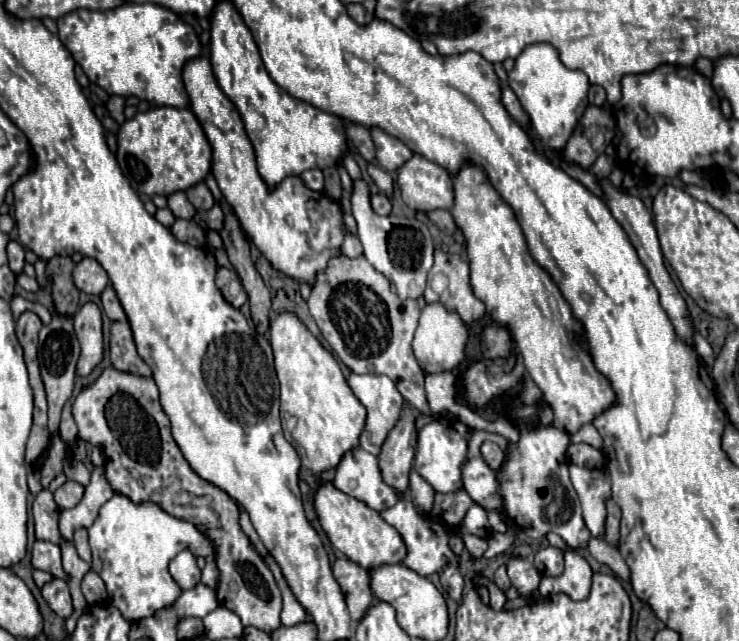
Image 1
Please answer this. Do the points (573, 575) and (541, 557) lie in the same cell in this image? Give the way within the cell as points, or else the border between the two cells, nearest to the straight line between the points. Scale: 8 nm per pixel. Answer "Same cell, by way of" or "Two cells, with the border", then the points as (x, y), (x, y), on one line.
Two cells, with the border (541, 577), (558, 577), (561, 576), (561, 573), (564, 573), (566, 565), (566, 555), (564, 554), (564, 552)

